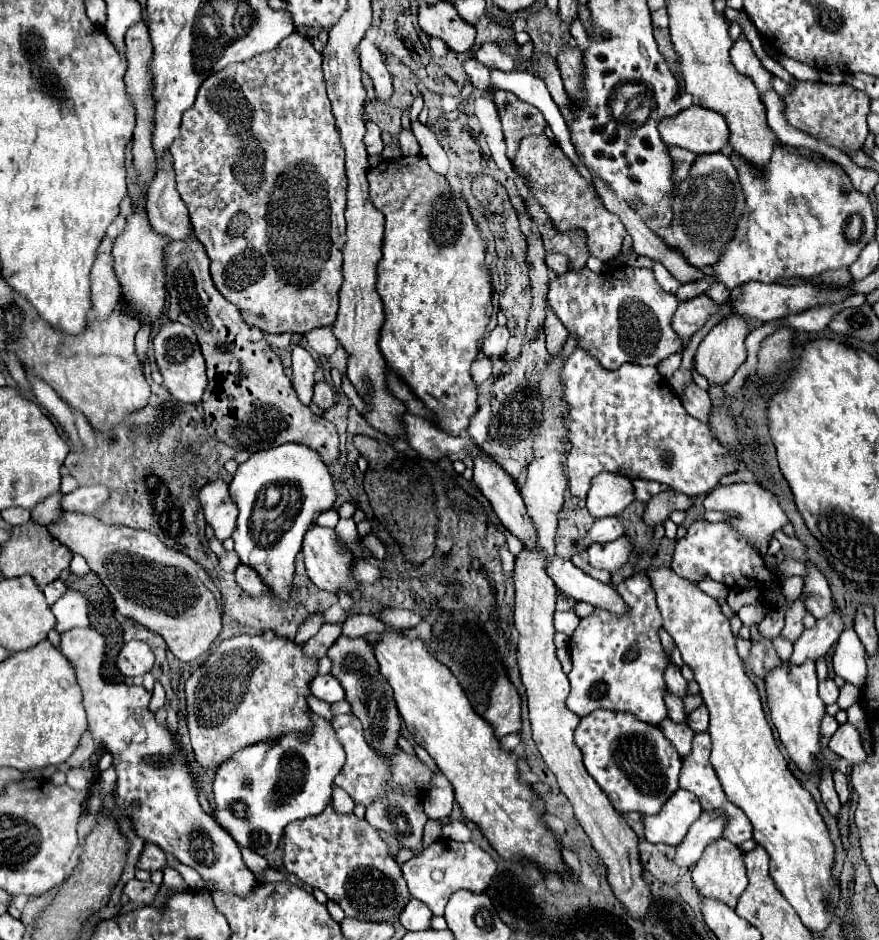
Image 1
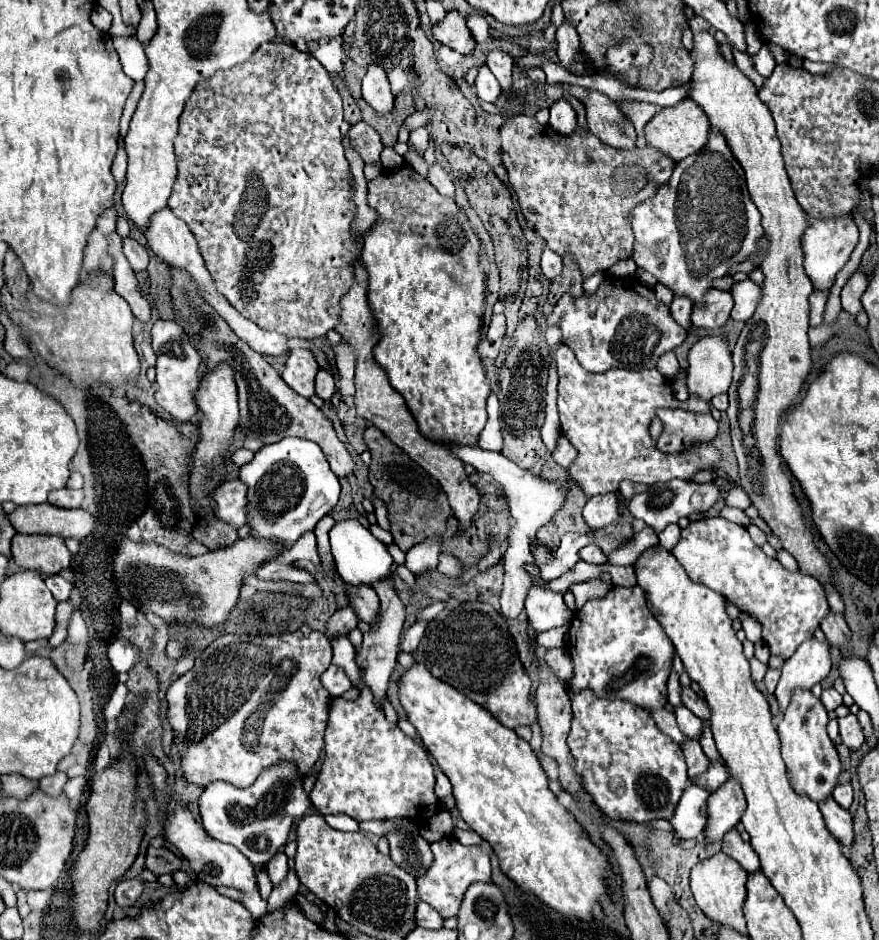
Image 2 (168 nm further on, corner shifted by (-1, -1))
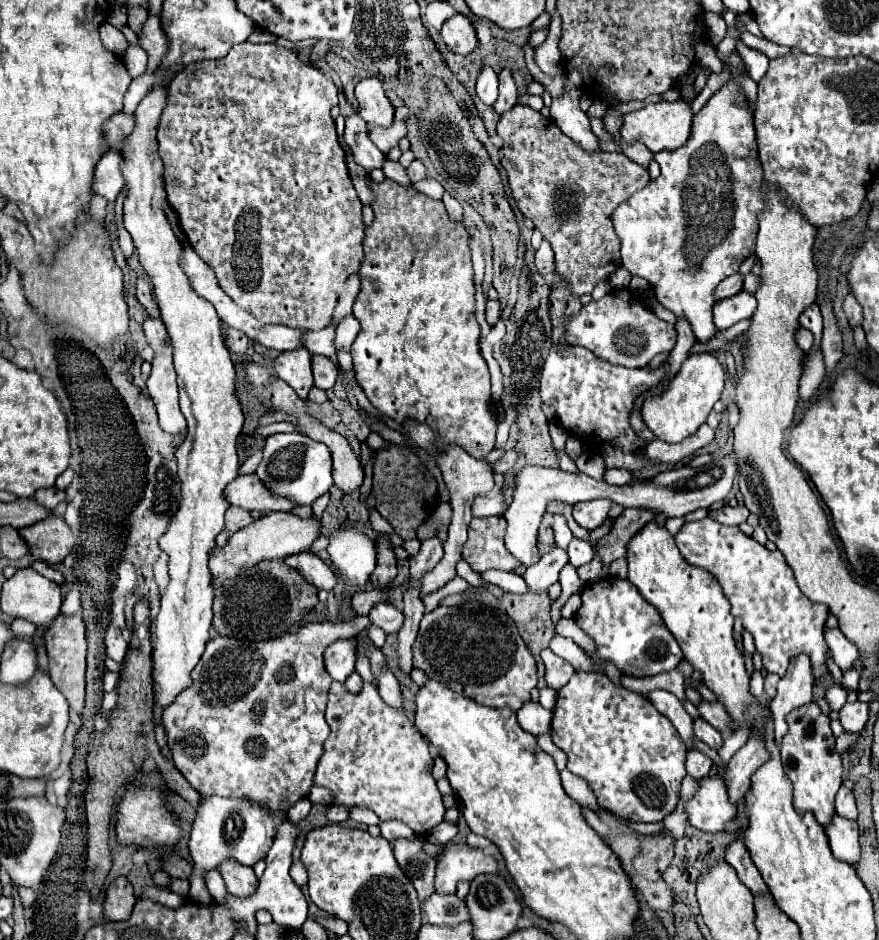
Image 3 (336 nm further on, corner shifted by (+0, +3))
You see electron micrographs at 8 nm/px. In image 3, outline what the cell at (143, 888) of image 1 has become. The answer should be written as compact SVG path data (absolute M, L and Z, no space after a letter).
M118 877L106 891L104 915L110 921L126 921L134 909L134 903L136 897L132 893L132 883L126 877Z

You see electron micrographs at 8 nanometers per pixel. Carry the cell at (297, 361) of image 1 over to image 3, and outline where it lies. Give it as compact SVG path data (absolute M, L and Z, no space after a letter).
M300 347L294 351L284 351L276 361L274 361L274 371L280 379L284 379L302 399L306 399L310 387L314 385L312 381L312 355Z

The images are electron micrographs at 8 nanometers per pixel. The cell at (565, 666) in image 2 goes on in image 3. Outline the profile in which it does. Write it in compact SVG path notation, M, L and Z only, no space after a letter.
M544 649L542 651L542 661L546 665L546 685L550 689L556 689L558 691L574 675L574 667L566 659L554 655L550 649Z

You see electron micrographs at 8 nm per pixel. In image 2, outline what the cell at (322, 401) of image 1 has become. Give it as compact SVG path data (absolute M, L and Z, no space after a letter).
M319 369L317 377L315 377L315 393L321 397L321 399L331 399L331 395L335 393L335 381L333 381L333 375L327 371L327 369Z

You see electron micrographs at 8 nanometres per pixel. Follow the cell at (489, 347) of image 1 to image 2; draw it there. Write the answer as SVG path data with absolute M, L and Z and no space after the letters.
M493 315L491 325L487 329L487 337L489 341L497 341L503 335L505 335L505 315Z

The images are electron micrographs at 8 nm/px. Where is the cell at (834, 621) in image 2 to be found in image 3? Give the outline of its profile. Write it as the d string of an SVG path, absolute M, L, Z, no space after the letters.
M826 627L824 629L824 637L826 637L828 649L830 649L836 665L840 669L850 669L854 659L858 657L858 647L838 627L834 627L834 629Z

